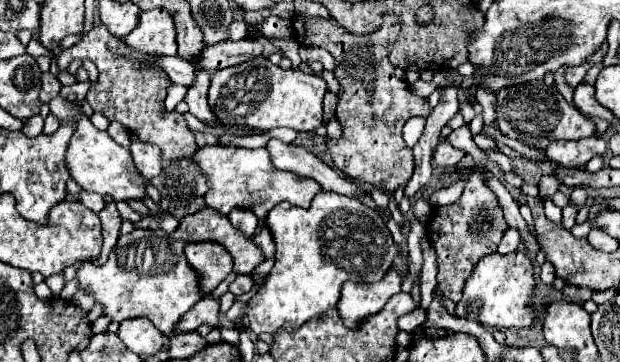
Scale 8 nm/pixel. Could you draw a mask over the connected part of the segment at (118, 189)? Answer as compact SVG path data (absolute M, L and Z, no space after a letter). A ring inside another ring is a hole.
M57 95L55 99L49 101L51 113L59 119L75 119L75 133L67 145L67 153L65 153L65 163L69 169L71 179L75 179L75 183L89 191L89 193L99 193L99 195L111 195L115 201L127 201L127 199L143 199L145 195L145 185L141 181L141 175L137 173L137 169L133 167L131 161L131 153L129 149L117 145L107 131L99 131L93 127L93 123L89 121L89 117L83 113L83 109ZM131 167L131 169L129 169Z

